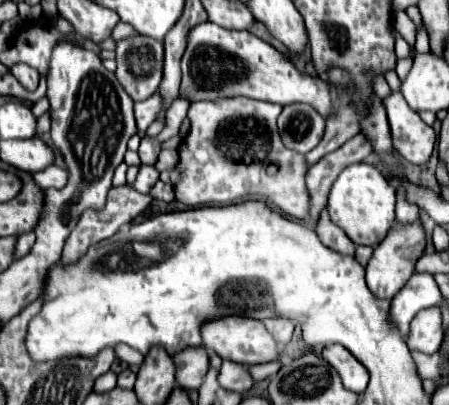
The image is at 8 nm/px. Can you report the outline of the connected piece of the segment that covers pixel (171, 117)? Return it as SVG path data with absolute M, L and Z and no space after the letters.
M176 97L174 99L174 103L170 105L170 109L166 111L166 127L164 127L164 131L160 133L158 139L162 139L162 137L170 139L172 135L178 133L178 129L174 129L174 127L180 127L182 125L188 107L190 107L190 101L188 99L182 99L182 97Z

